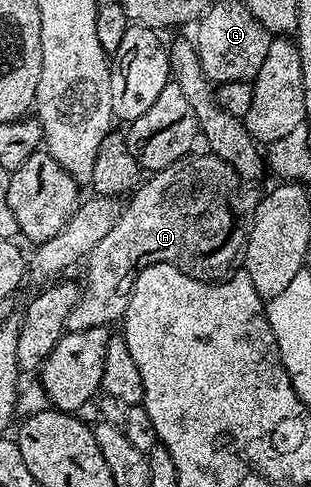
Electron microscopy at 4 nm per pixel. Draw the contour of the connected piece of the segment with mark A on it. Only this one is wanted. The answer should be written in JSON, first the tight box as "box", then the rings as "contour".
{"box":[67,152,249,332],"contour":[[[192,152],[186,158],[169,164],[169,168],[154,171],[151,178],[142,183],[126,199],[119,211],[119,218],[109,228],[109,232],[97,243],[85,259],[87,266],[87,283],[82,283],[77,304],[73,304],[73,312],[69,312],[67,330],[81,332],[85,328],[98,326],[114,327],[122,319],[127,310],[129,296],[139,272],[147,266],[158,262],[169,262],[186,274],[206,275],[206,270],[215,270],[218,266],[227,266],[240,257],[247,244],[249,229],[249,202],[243,199],[244,187],[241,185],[239,173],[225,160],[210,152]]]}

